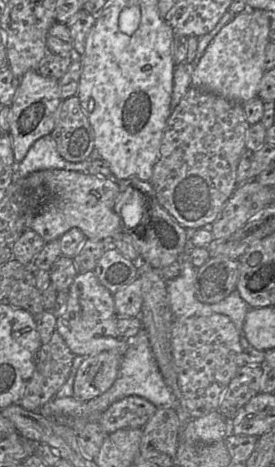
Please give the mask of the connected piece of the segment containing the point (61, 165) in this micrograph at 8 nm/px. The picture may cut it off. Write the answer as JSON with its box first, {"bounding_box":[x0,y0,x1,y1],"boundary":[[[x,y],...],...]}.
{"bounding_box":[16,134,90,179],"boundary":[[[51,134],[37,139],[29,148],[22,161],[16,164],[16,179],[25,179],[29,174],[44,169],[65,169],[87,171],[90,161],[70,162],[63,159],[57,151]]]}

